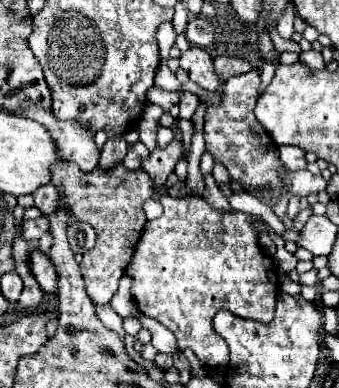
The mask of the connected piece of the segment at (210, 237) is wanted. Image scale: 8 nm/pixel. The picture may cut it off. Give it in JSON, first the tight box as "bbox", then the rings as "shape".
{"bbox":[126,194,278,368],"shape":[[[164,194],[160,198],[164,214],[156,220],[146,222],[136,254],[126,268],[126,274],[134,278],[132,296],[142,314],[158,320],[178,340],[178,348],[190,348],[202,366],[216,368],[226,366],[230,350],[222,336],[212,328],[212,318],[220,310],[228,310],[234,316],[270,322],[274,318],[274,308],[278,300],[278,268],[276,262],[262,252],[258,242],[258,232],[250,226],[254,216],[244,212],[218,212],[202,196],[172,198]]]}

